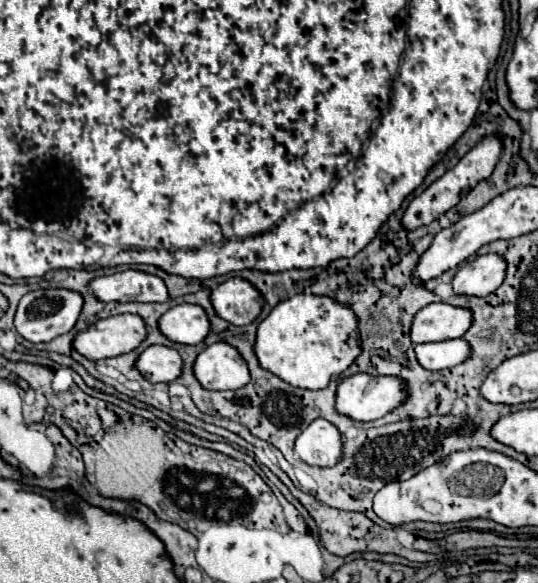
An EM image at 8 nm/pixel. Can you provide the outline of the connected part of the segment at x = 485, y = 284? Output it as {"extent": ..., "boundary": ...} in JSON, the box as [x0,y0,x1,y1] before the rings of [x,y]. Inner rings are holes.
{"extent":[453,254,507,296],"boundary":[[[485,254],[477,256],[471,262],[459,266],[453,278],[455,294],[467,296],[487,296],[495,292],[505,280],[507,262],[499,254]]]}

